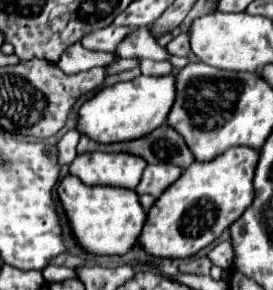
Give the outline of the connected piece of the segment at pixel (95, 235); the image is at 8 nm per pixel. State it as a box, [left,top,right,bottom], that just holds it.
[58,175,146,255]

